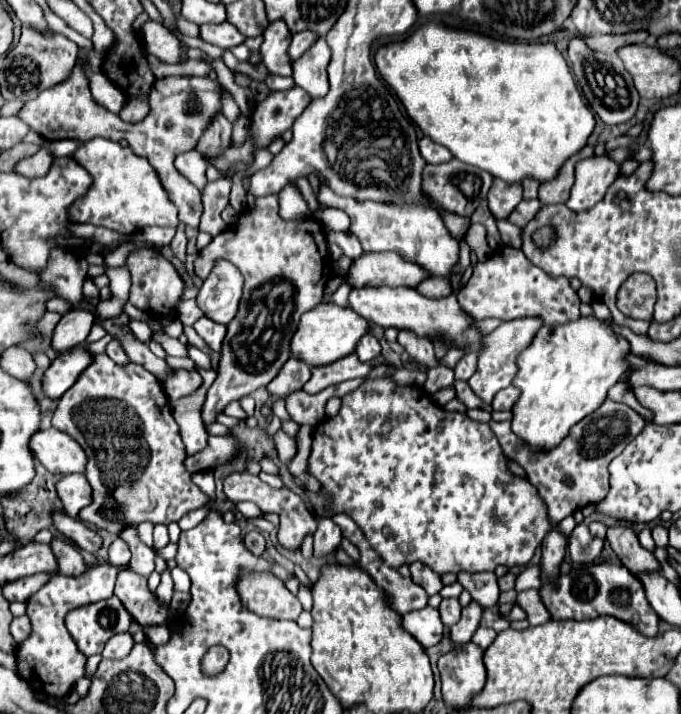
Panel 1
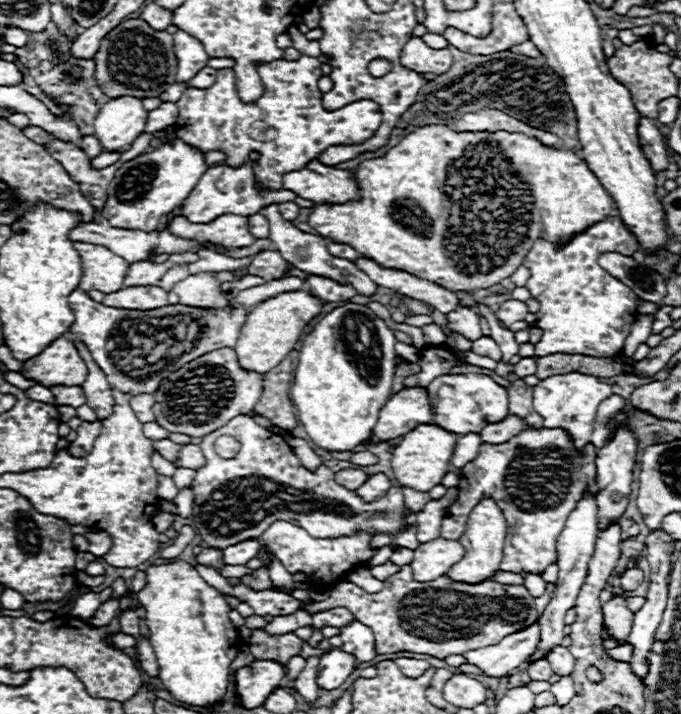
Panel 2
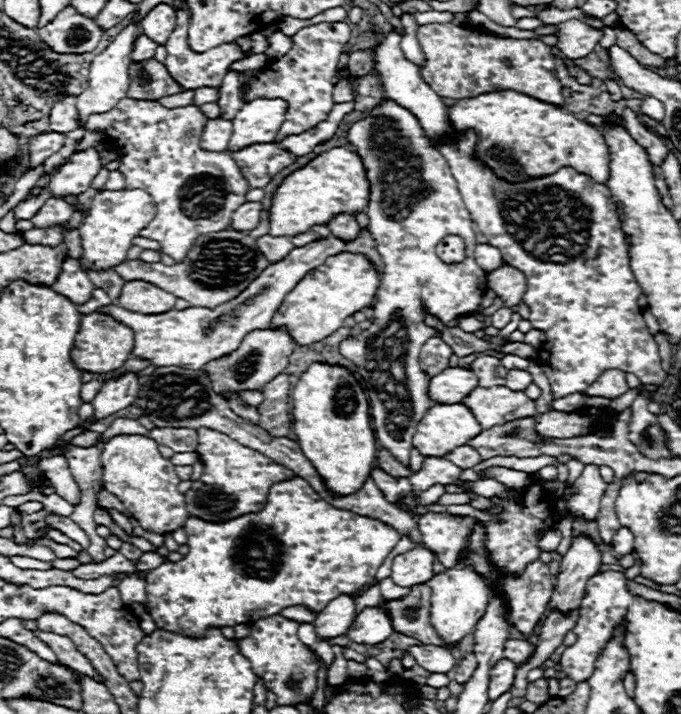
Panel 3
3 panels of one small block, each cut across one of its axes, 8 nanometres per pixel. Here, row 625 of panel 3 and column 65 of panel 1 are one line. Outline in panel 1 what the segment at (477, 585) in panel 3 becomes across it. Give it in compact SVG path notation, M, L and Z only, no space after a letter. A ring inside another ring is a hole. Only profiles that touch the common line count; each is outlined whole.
M40 430L30 438L30 446L40 464L54 476L86 472L86 454L82 446L62 430Z

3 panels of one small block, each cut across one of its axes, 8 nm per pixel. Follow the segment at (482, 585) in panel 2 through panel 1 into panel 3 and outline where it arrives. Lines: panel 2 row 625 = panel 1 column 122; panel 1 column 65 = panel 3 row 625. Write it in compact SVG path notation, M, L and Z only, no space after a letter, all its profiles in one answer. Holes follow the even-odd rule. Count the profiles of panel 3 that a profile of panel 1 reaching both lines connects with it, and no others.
M418 584L412 592L400 600L386 602L390 610L390 618L396 632L412 636L422 644L442 646L434 628L430 626L430 588L426 584Z

